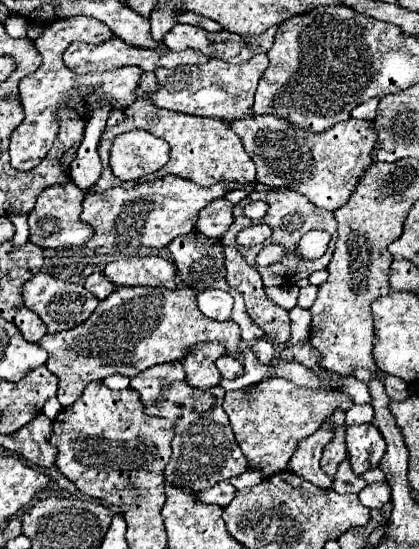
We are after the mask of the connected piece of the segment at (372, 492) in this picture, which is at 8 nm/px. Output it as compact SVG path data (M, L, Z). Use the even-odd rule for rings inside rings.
M370 483L360 493L360 503L368 509L380 509L384 503L390 501L390 487L386 483Z

